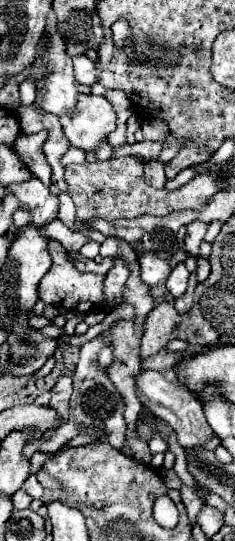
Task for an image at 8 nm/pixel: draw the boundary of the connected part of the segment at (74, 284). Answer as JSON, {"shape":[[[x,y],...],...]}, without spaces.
{"shape":[[[50,241],[48,243],[48,251],[52,255],[52,267],[48,269],[48,273],[42,277],[40,287],[38,287],[38,295],[46,305],[56,305],[56,307],[64,307],[68,311],[76,311],[76,313],[88,313],[90,309],[102,307],[104,305],[104,295],[102,295],[102,283],[104,283],[104,275],[96,275],[96,273],[80,273],[72,261],[66,257],[64,247],[58,241]]]}

